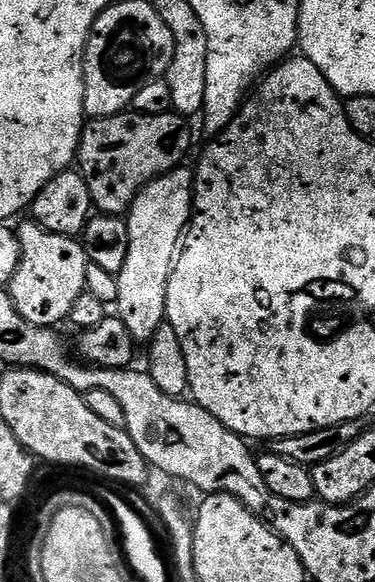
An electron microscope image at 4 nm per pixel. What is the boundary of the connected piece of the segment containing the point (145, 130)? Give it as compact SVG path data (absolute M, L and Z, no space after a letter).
M121 113L85 122L84 132L80 134L78 170L86 181L86 189L90 189L93 208L102 215L123 216L147 183L181 166L185 162L184 154L192 147L192 135L184 123L187 122L175 113L167 115Z

